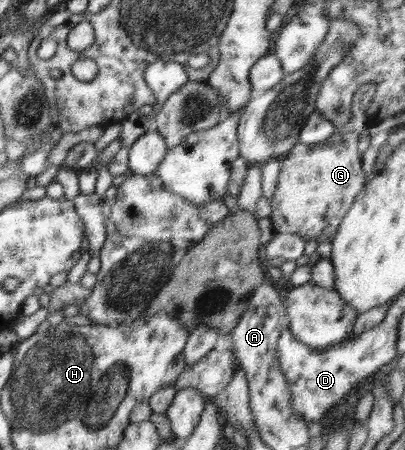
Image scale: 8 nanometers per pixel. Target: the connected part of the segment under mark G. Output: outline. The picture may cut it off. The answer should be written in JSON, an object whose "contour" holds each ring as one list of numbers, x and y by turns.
{"contour":[[372,83,356,89,351,104,351,119,343,126,338,126,330,138,310,145,298,142,289,150,284,162,281,162,276,190,270,202,272,211,269,218,276,233,296,234,305,242,314,240,318,244,334,240,343,216,368,181,362,171,362,156,358,155,358,135,370,125,366,115,376,89,377,86]]}

